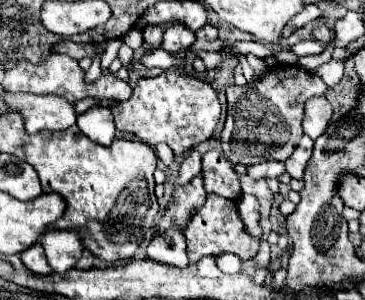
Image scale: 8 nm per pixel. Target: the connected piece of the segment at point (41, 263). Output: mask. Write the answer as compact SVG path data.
M35 243L35 245L29 247L27 251L23 251L23 253L21 253L21 259L23 259L25 267L27 267L29 271L33 271L35 275L51 275L51 273L53 273L51 267L49 267L49 263L47 263L47 259L45 259L45 255L43 255L41 243Z

